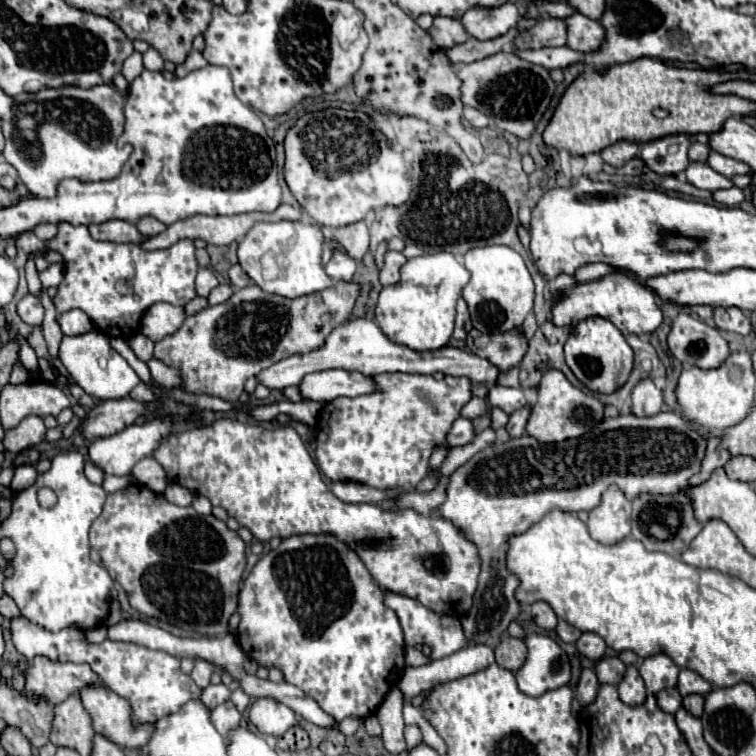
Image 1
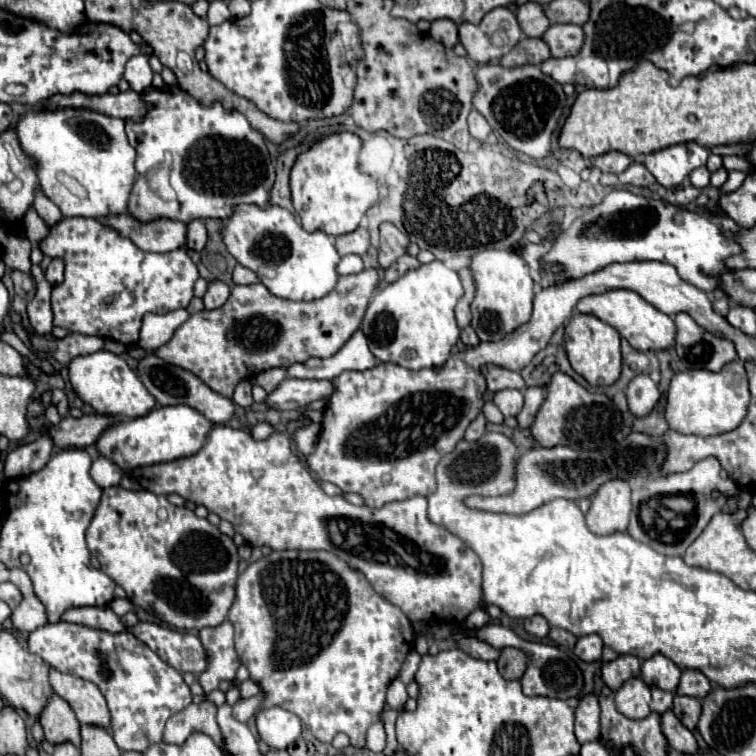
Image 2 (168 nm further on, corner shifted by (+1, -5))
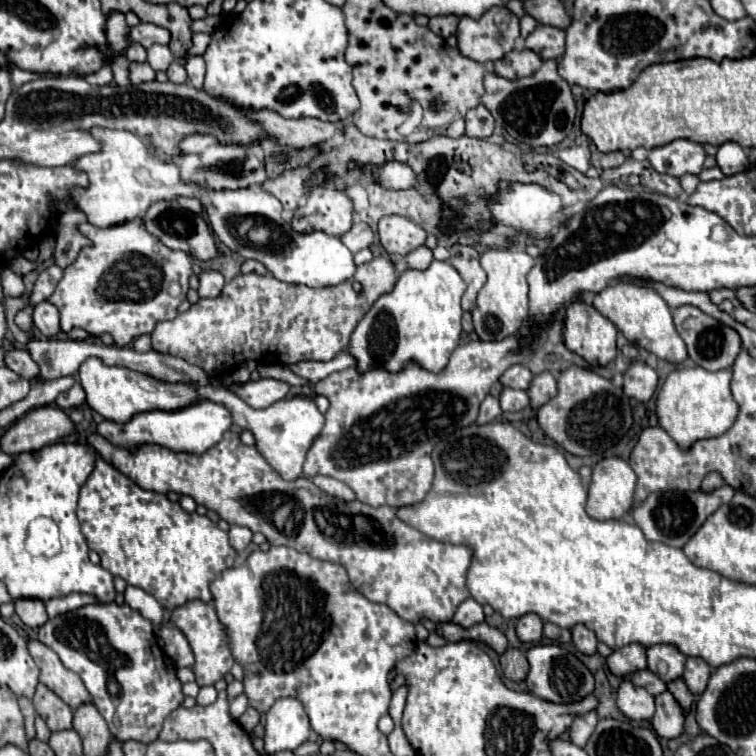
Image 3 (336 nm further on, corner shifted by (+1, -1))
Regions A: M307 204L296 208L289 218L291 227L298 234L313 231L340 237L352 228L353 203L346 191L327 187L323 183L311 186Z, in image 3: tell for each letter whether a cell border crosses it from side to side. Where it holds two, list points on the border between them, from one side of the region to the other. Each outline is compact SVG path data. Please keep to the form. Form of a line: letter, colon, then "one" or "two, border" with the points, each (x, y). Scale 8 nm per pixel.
A: one

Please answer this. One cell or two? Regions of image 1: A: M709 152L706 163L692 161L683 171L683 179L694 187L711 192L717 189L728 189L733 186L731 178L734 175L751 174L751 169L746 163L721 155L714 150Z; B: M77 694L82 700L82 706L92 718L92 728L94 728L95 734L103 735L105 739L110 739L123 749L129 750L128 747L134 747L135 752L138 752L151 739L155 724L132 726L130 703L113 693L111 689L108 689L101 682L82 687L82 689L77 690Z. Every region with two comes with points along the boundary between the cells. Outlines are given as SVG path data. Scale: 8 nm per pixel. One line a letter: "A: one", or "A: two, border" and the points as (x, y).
A: two, border (706, 162), (711, 168), (730, 178)
B: one

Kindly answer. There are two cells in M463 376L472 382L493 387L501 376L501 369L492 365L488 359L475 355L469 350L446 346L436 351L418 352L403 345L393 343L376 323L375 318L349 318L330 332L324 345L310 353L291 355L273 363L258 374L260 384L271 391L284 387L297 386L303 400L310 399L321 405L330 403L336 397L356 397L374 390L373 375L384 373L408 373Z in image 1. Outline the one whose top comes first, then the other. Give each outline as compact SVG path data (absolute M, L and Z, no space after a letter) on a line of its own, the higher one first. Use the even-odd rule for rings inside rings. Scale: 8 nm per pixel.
M363 317L349 318L330 332L322 347L314 349L310 353L291 355L291 357L281 359L278 363L273 363L272 366L265 368L257 377L259 383L271 391L280 391L284 387L299 385L304 375L332 369L356 371L365 376L394 372L438 375L436 371L440 371L440 375L468 377L472 382L482 383L487 387L497 384L497 379L501 376L499 367L469 350L446 346L436 351L418 352L393 343L380 331L375 318Z
M332 369L304 375L297 385L303 400L310 399L321 405L330 403L336 397L356 397L374 390L371 376L356 371Z

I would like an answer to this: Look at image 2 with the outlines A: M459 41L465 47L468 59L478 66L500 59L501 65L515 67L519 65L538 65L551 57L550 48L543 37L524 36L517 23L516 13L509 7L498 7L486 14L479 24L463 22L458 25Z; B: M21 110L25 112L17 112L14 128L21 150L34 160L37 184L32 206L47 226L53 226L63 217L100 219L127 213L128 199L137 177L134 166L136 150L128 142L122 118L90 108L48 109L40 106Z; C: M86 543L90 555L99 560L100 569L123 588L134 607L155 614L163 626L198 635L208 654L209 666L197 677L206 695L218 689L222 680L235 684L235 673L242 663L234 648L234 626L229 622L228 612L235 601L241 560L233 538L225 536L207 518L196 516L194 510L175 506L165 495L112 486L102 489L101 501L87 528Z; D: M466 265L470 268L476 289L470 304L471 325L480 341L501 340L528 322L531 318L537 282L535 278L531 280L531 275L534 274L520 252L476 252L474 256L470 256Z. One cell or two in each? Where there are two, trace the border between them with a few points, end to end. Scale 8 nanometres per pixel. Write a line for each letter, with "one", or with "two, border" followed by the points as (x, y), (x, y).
A: two, border (524, 36), (512, 48), (500, 59)
B: two, border (36, 189), (39, 189), (46, 195), (63, 216)
C: two, border (227, 619), (215, 627), (204, 627), (196, 633)
D: one

